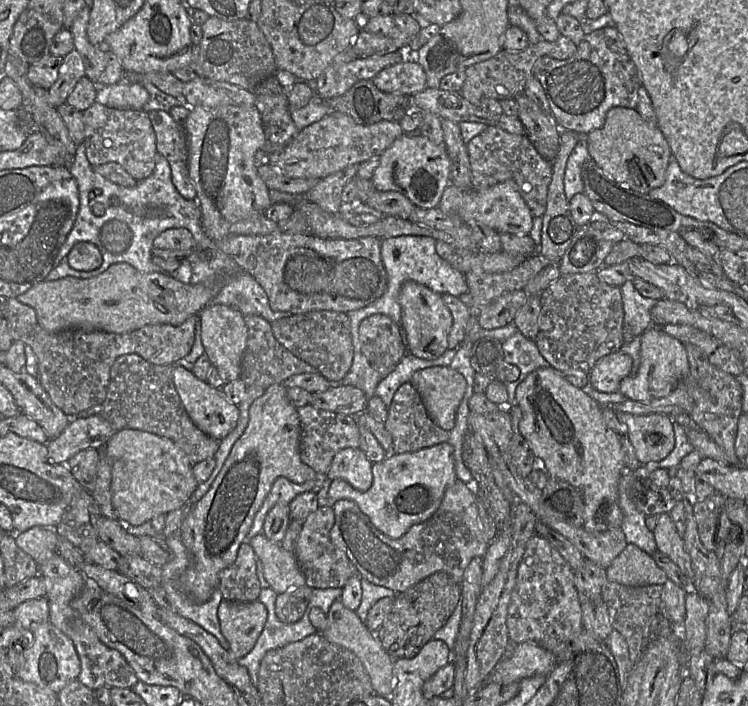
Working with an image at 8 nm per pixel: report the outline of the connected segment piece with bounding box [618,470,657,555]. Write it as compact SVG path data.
M625 470L618 484L619 506L623 513L621 530L626 542L637 545L646 553L652 555L657 550L654 534L645 525L646 515L640 512L629 498L629 488L633 470Z

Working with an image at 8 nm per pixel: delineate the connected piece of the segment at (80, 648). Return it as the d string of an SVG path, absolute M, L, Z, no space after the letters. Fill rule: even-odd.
M55 553L39 567L48 588L49 621L73 641L79 655L81 661L79 681L92 690L101 687L132 688L136 685L139 678L127 659L118 650L105 645L71 605L87 583L82 571L70 565L59 553Z

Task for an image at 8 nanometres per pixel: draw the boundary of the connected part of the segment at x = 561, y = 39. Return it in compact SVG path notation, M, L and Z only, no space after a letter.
M559 35L557 40L548 42L540 40L535 44L529 44L520 52L501 50L491 58L475 63L465 69L465 80L460 90L461 96L471 104L478 106L483 98L493 98L498 101L516 98L524 93L524 87L531 76L535 62L542 56L564 60L571 57L577 49L577 45L569 38Z

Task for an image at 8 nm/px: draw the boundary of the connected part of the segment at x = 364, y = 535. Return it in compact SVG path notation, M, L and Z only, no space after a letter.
M457 479L445 492L442 502L435 513L424 522L413 525L401 538L392 539L379 531L358 507L349 499L338 500L332 505L335 522L330 531L332 543L346 553L361 578L373 584L401 593L429 575L444 571L456 582L461 583L465 569L475 557L482 558L488 548L479 523L478 508L474 488Z

